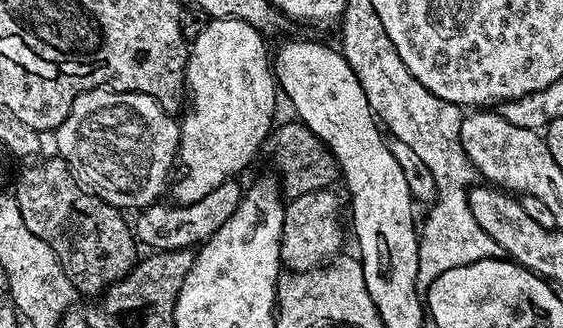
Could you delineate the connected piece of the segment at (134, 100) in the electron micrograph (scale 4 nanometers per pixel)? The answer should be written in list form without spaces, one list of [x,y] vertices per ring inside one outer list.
[[[99,89],[96,91],[85,91],[80,97],[76,97],[76,101],[72,105],[70,115],[64,120],[59,127],[56,128],[56,136],[58,135],[58,151],[57,154],[66,160],[71,171],[78,177],[78,182],[83,187],[100,196],[105,203],[112,204],[113,207],[119,209],[127,209],[126,207],[134,207],[133,209],[141,209],[157,203],[163,198],[162,190],[166,187],[166,178],[170,175],[170,170],[175,170],[176,160],[178,157],[178,133],[180,123],[171,112],[165,111],[156,99],[151,95],[142,95],[139,91],[116,91],[113,89]]]

